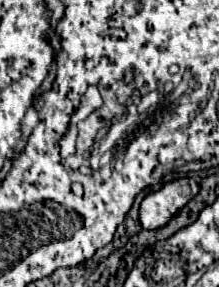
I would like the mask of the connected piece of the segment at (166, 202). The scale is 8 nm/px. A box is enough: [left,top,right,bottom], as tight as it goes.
[139,178,199,230]

